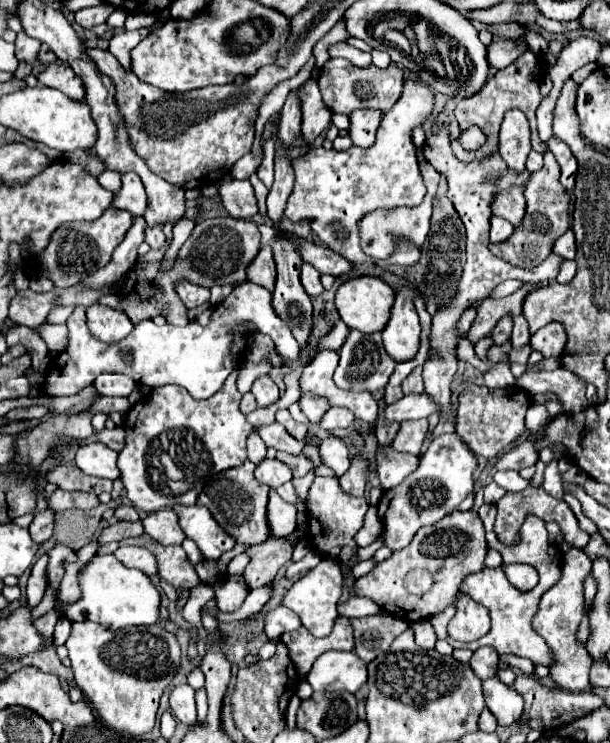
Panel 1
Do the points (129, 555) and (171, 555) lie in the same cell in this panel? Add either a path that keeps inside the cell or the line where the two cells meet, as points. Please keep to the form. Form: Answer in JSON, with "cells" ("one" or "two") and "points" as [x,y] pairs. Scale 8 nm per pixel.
{"cells":"two","points":[[113,554],[119,547],[129,545],[136,545],[147,548],[156,557],[158,565],[158,579]]}

